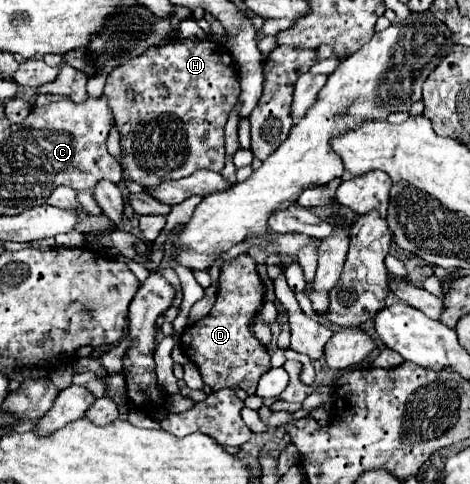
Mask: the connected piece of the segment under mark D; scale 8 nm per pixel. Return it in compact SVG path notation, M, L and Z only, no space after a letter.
M243 253L235 261L227 261L221 267L217 301L207 317L189 325L181 335L183 353L199 367L205 385L213 391L223 387L239 387L249 395L255 395L257 383L263 373L271 369L269 355L255 335L249 333L249 323L257 315L263 303L263 281L255 269L255 261Z

